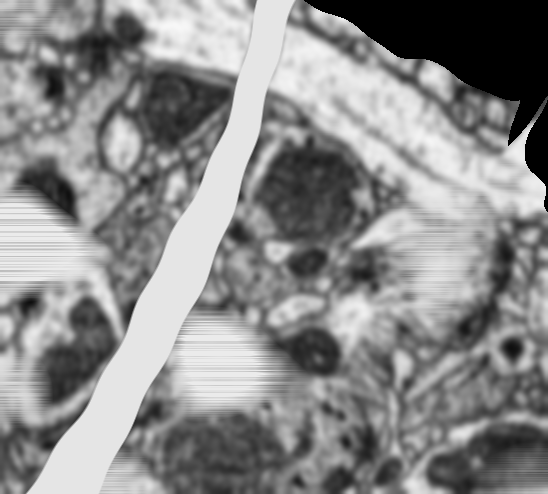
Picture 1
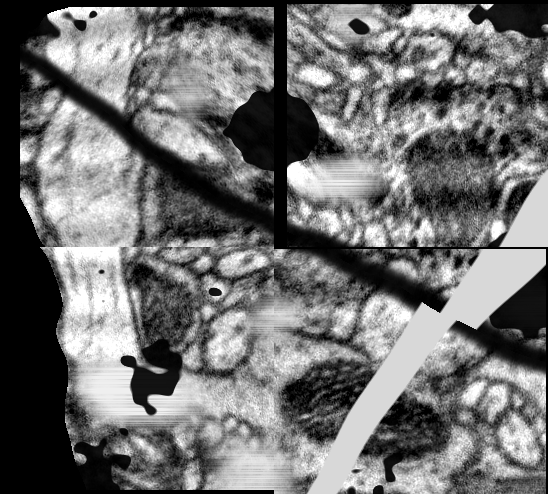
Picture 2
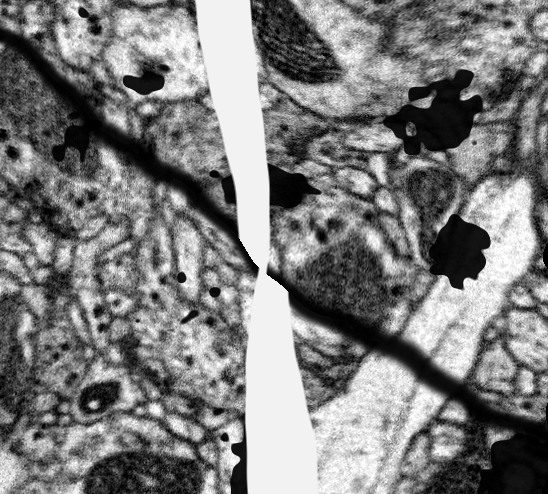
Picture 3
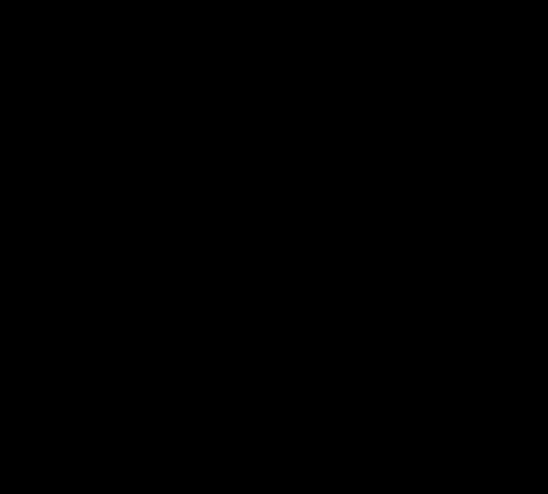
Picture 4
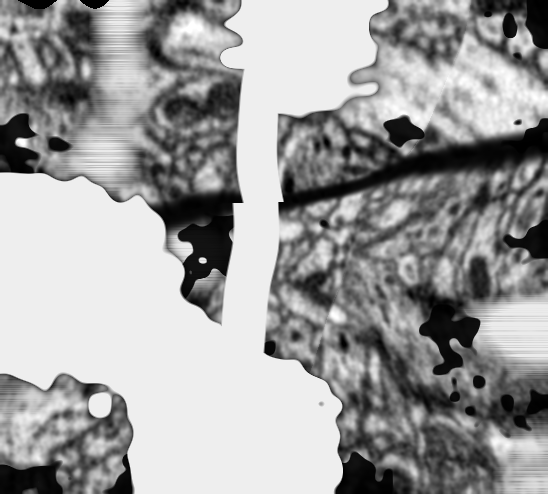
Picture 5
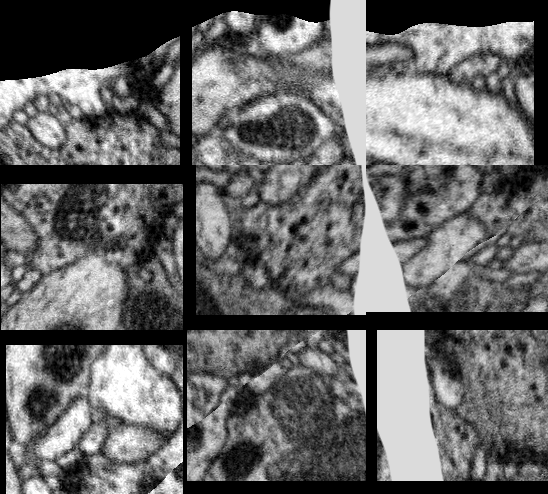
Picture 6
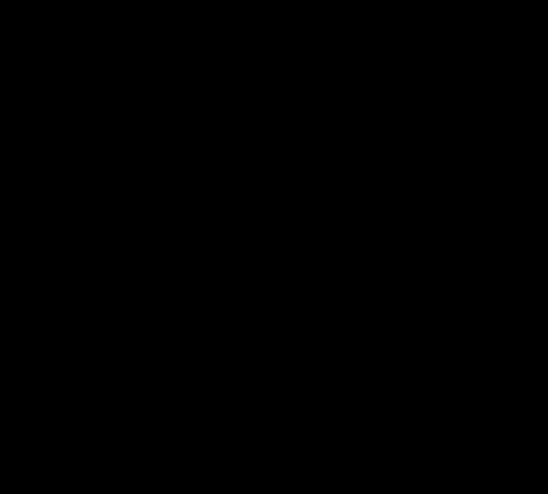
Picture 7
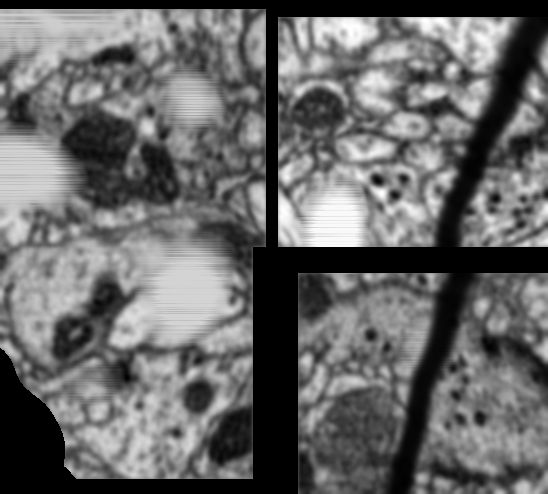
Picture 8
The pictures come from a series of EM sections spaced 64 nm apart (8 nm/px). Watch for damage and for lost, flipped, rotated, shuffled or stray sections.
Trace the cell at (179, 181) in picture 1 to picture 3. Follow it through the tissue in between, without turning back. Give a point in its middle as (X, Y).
(355, 180)

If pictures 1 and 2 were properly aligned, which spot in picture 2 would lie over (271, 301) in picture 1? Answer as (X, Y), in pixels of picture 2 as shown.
(309, 212)

